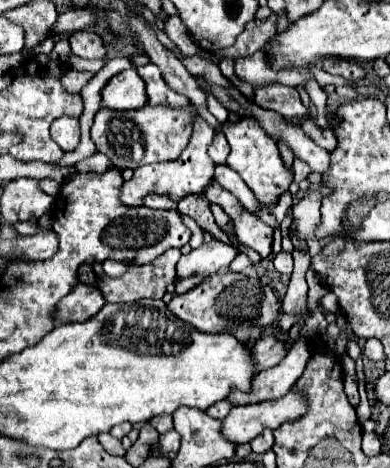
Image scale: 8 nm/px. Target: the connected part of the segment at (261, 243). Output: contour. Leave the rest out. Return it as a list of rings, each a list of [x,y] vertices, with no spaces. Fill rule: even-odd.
[[[216,181],[204,191],[204,195],[208,197],[208,201],[216,201],[218,205],[222,205],[228,211],[235,235],[244,247],[250,247],[250,249],[258,251],[262,255],[262,259],[266,259],[270,255],[272,235],[274,235],[272,227],[262,223],[252,213],[244,211],[240,201],[232,193],[222,189]]]

